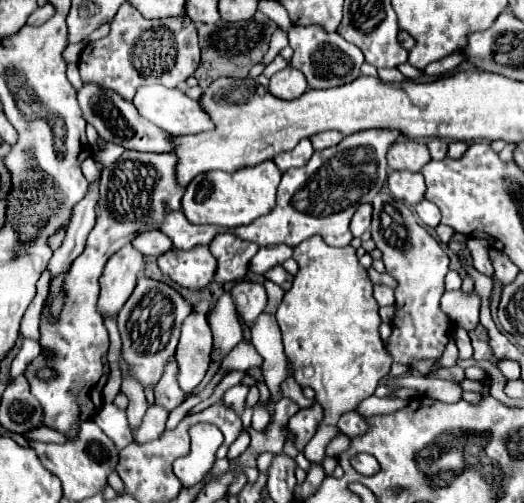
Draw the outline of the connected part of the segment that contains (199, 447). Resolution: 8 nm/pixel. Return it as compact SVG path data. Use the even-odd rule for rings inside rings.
M195 423L189 429L191 453L175 459L173 473L185 487L191 487L203 479L203 475L213 467L215 453L223 443L221 431L211 423Z

